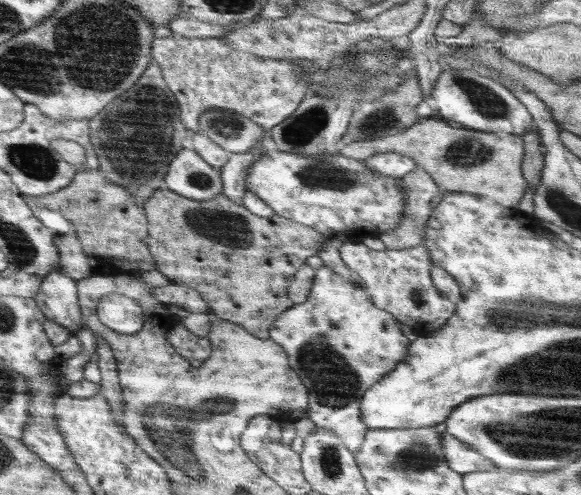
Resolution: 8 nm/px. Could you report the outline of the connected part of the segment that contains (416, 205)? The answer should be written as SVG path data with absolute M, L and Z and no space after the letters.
M420 166L399 180L407 200L403 220L396 230L379 238L388 250L405 250L422 244L422 234L433 210L430 203L437 195L442 195L436 182Z

